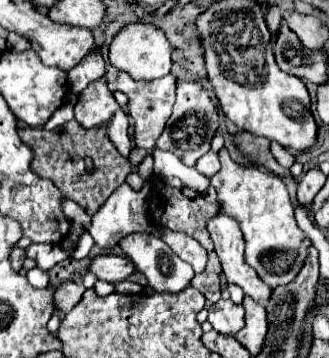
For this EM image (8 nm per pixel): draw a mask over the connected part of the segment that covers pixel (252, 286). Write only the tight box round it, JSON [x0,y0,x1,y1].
[209,209,271,305]

